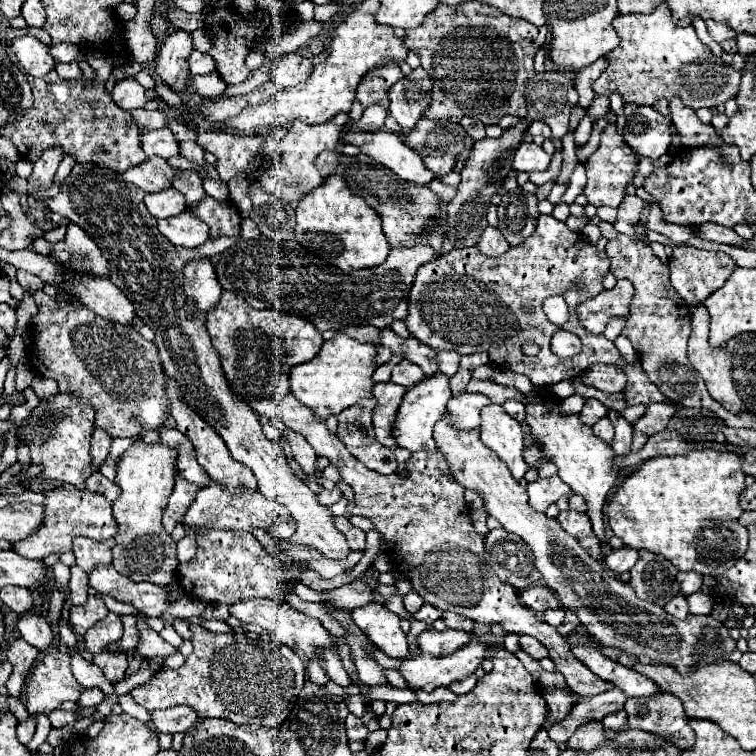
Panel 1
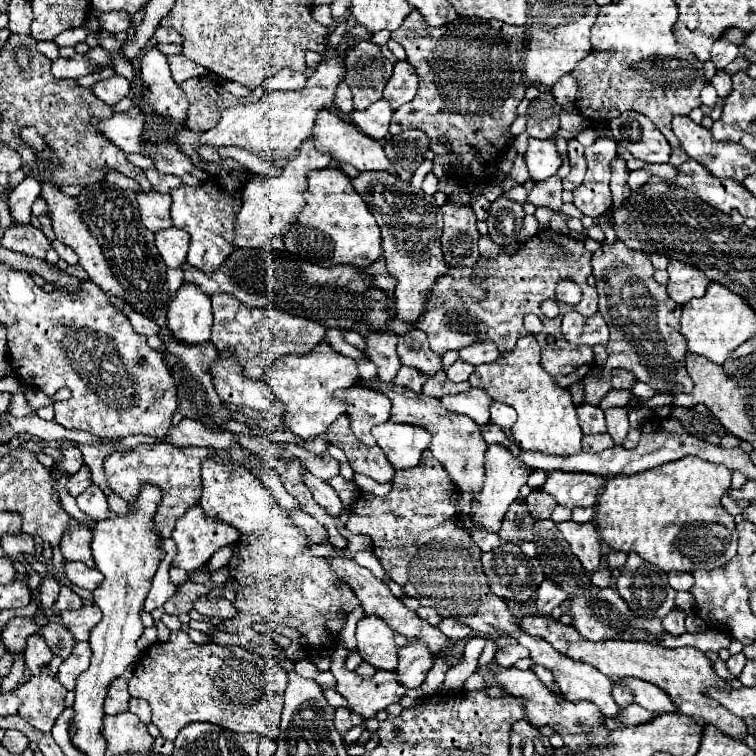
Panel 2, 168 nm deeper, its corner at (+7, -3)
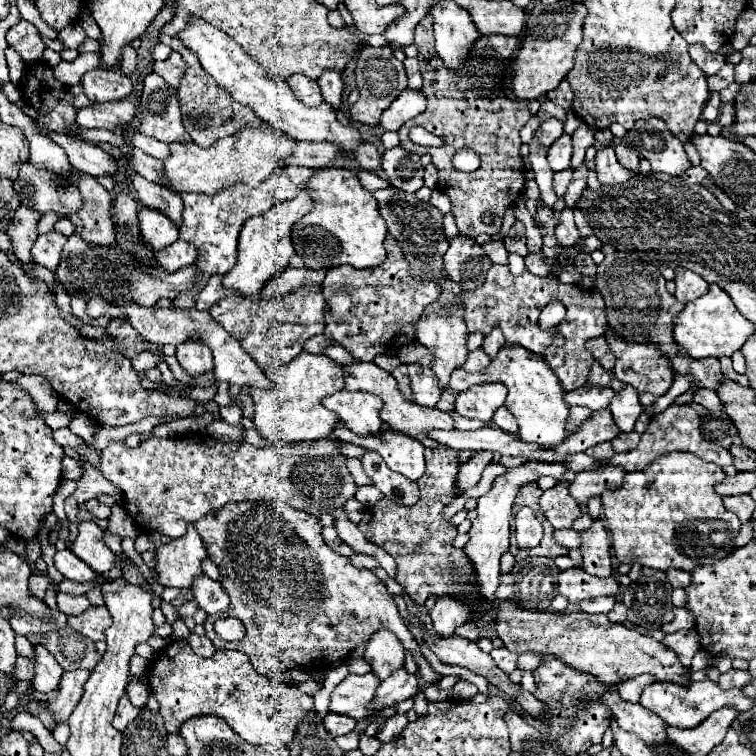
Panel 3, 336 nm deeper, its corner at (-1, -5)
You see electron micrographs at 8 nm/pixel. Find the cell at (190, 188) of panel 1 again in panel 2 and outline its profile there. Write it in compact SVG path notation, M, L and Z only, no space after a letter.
M146 170L146 178L150 180L152 188L160 194L170 194L176 186L182 184L182 180L178 176L172 176L172 174L162 174L158 170Z

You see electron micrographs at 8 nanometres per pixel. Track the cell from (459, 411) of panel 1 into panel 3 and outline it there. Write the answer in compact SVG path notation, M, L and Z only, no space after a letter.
M500 382L472 386L458 394L456 412L466 418L478 418L482 422L490 422L494 412L504 406L506 388Z

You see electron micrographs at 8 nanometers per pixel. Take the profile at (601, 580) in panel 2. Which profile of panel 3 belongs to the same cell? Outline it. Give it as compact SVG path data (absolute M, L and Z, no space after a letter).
M602 596L602 598L592 598L592 600L584 600L578 604L578 608L586 614L606 614L614 608L614 598L612 596Z

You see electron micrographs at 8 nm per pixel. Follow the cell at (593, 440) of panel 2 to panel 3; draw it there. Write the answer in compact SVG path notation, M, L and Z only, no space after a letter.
M602 442L598 446L588 448L586 454L588 456L594 456L594 460L610 460L614 456L614 450L612 450L612 444L610 442Z

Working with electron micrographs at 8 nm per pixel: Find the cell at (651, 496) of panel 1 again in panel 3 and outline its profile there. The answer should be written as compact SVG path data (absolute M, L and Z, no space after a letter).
M664 454L660 460L652 462L644 472L630 472L618 490L602 494L602 512L606 518L606 528L612 534L612 546L618 562L638 562L640 566L668 570L694 570L702 564L714 564L728 556L734 536L740 532L740 520L736 514L722 506L722 496L714 492L714 486L722 482L726 474L720 466L700 460L692 454Z

